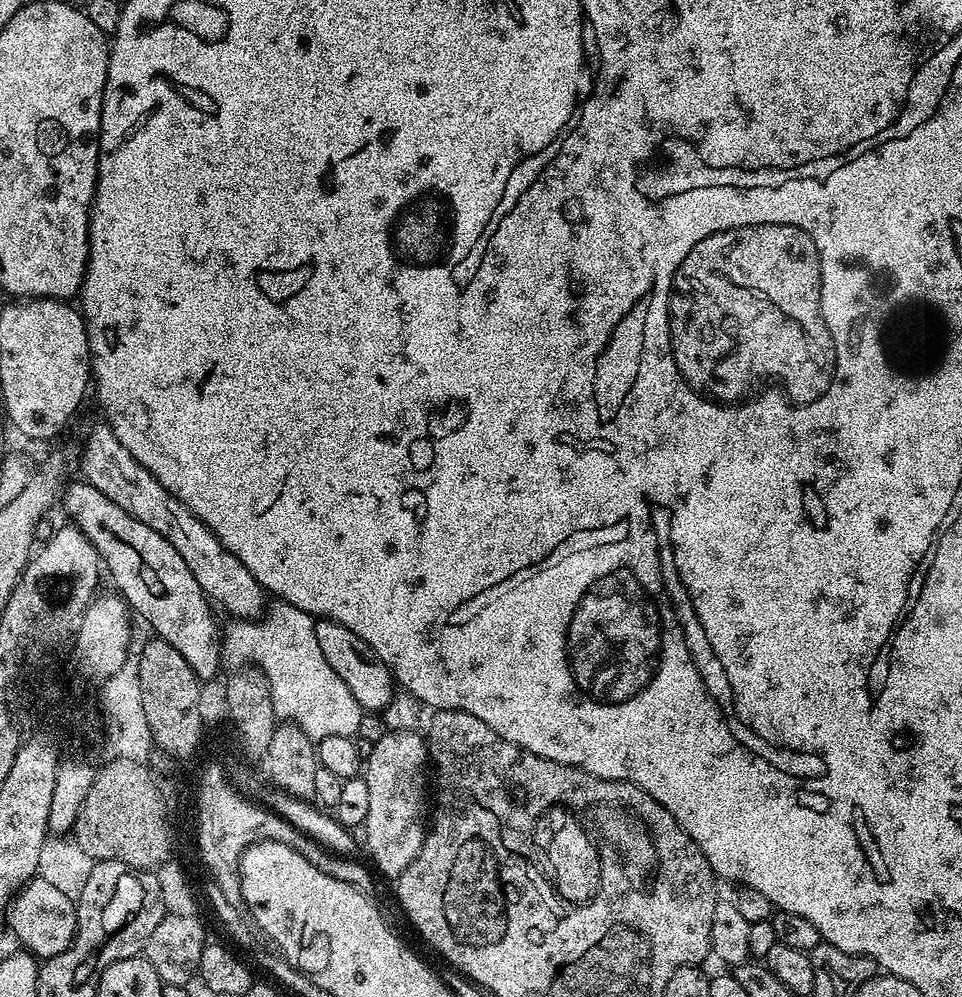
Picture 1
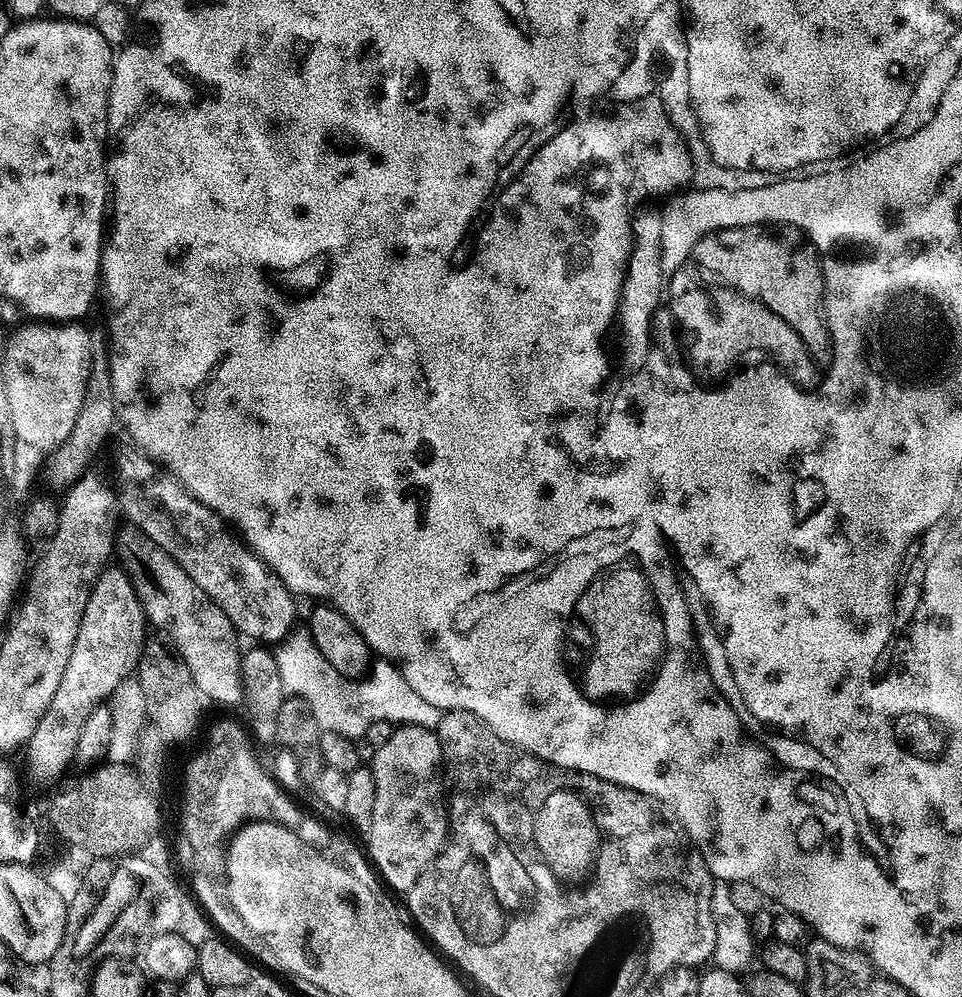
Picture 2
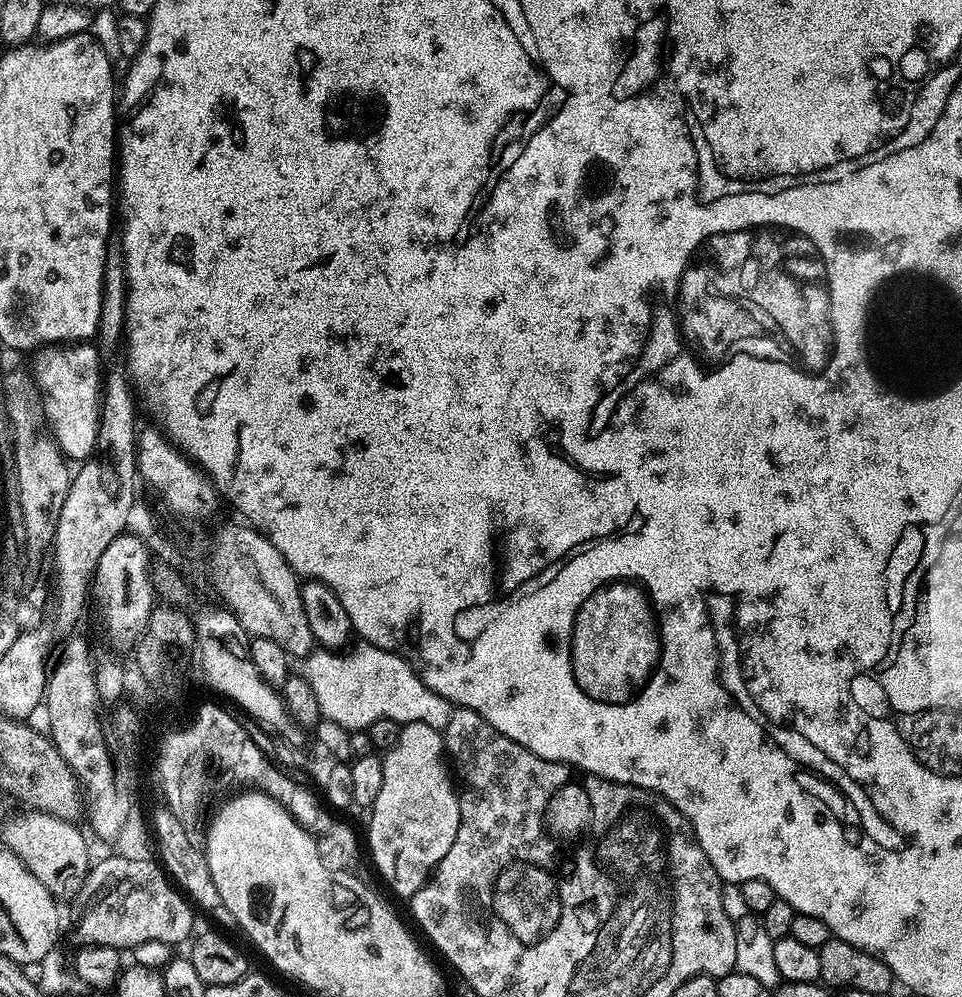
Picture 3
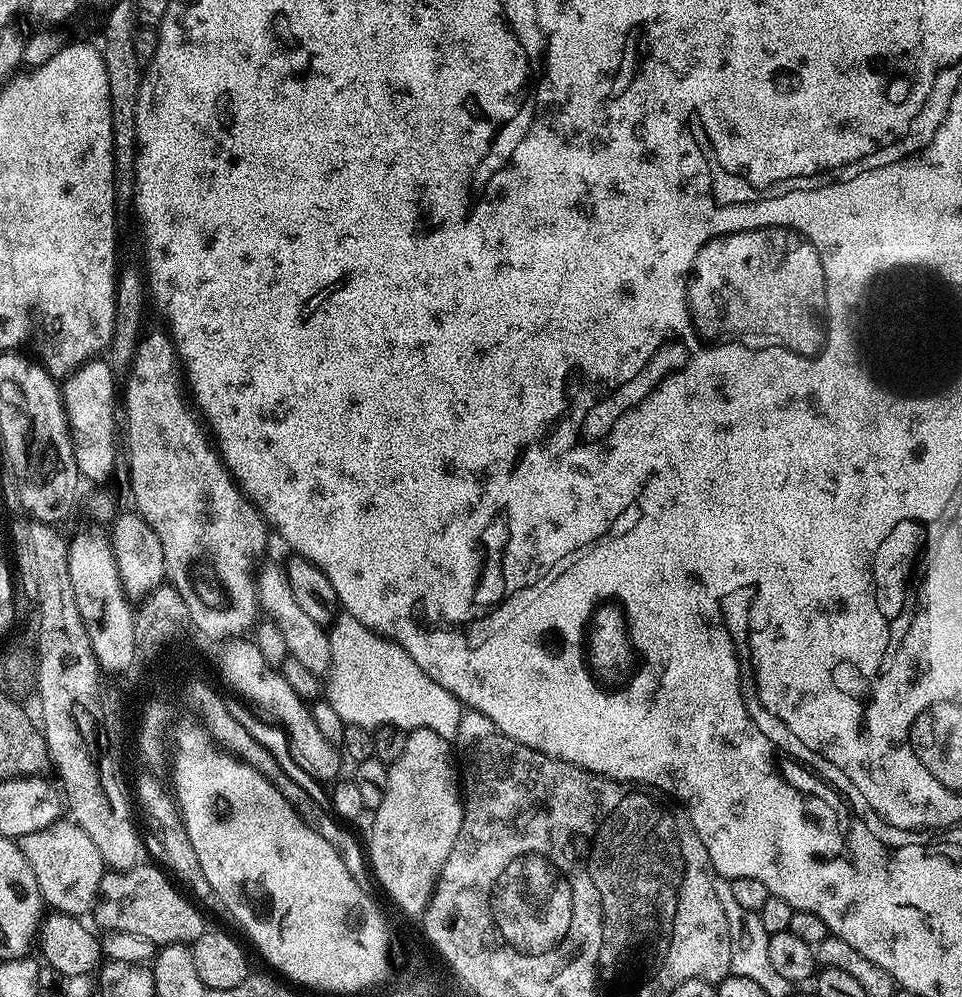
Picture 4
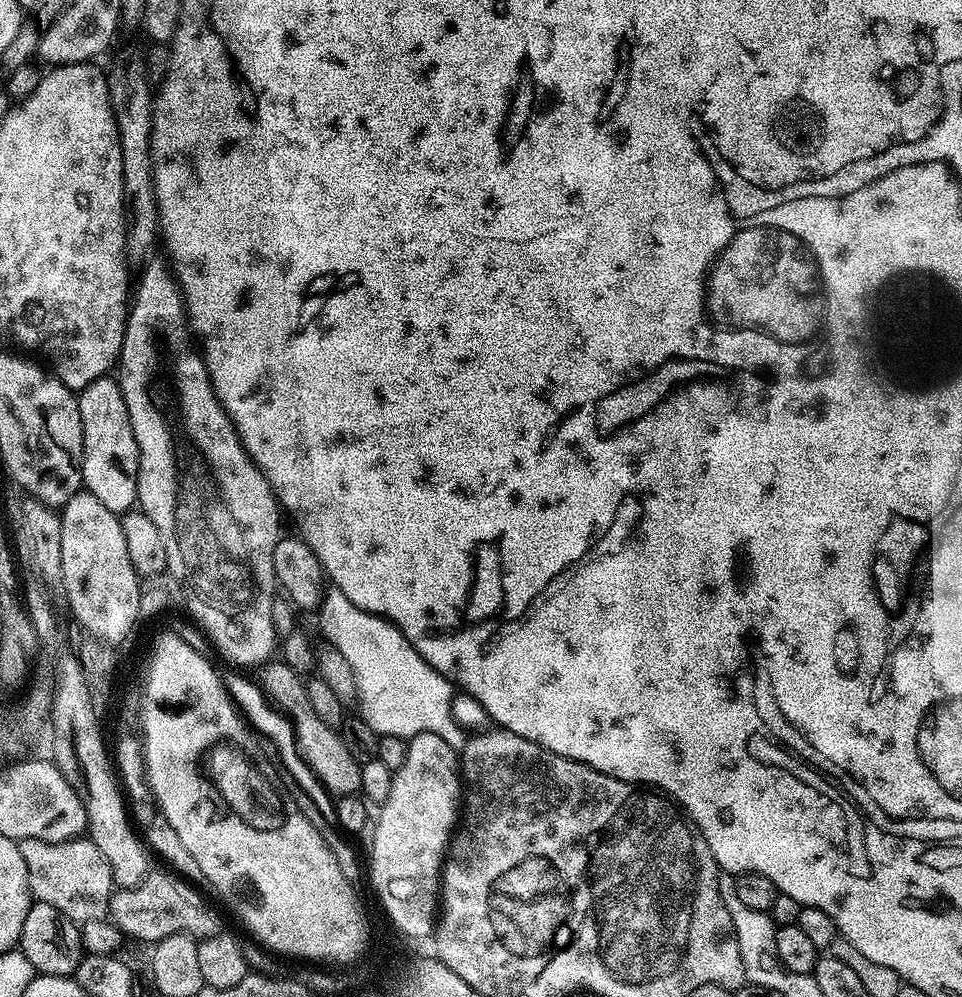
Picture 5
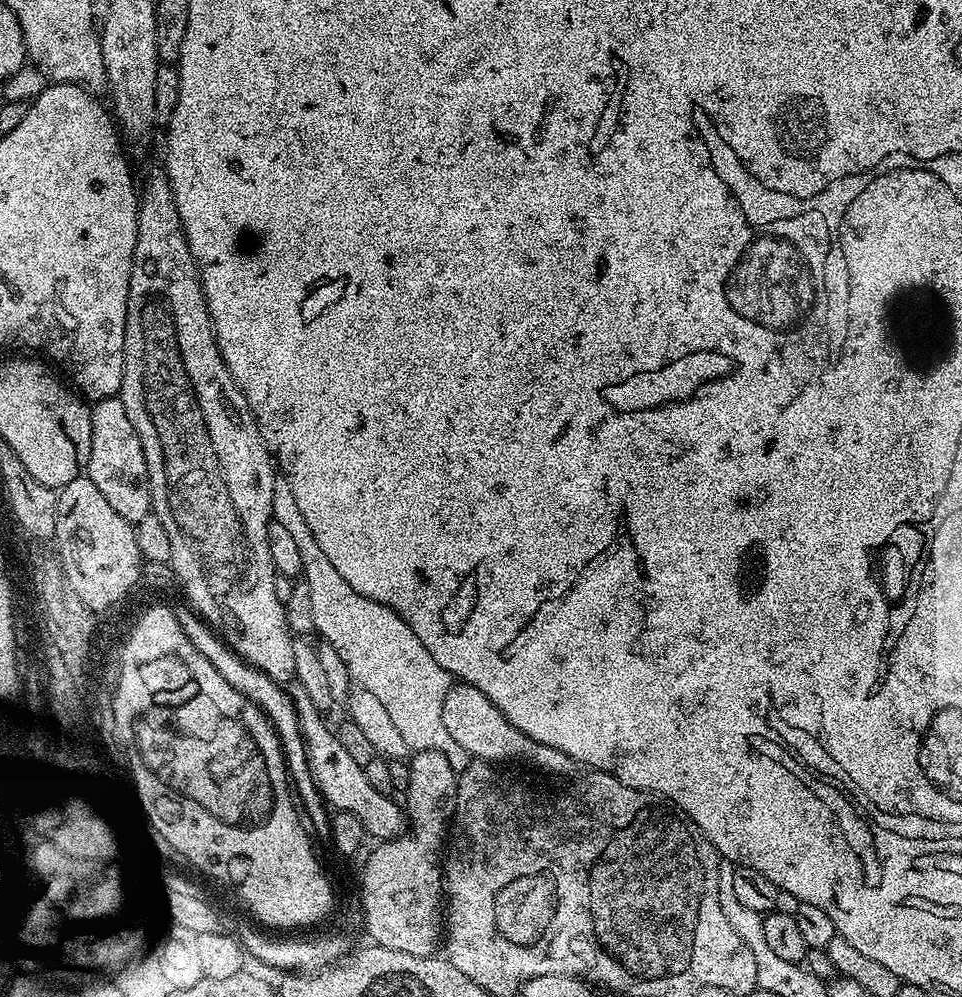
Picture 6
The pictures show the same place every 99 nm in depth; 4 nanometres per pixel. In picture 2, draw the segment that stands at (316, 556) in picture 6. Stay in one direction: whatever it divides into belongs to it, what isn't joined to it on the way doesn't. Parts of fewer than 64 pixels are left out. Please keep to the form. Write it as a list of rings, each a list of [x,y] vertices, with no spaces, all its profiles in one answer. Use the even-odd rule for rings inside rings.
[[[304,630],[293,631],[287,639],[280,641],[274,653],[285,689],[301,696],[309,704],[321,729],[354,740],[365,735],[371,724],[380,724],[383,720],[389,720],[392,726],[420,724],[433,730],[438,726],[442,715],[440,709],[430,706],[426,698],[421,698],[406,683],[406,678],[402,678],[400,669],[383,658],[377,659],[376,665],[371,665],[372,676],[365,680],[352,680],[356,678],[340,672],[322,658],[322,650],[314,646],[311,636]]]

